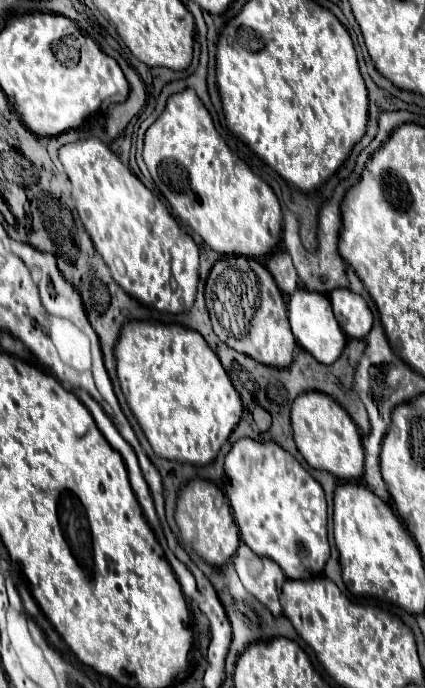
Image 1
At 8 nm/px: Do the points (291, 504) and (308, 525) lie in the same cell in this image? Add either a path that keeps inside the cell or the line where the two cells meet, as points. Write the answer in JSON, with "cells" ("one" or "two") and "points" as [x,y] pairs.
{"cells":"one","points":[[293,519]]}

